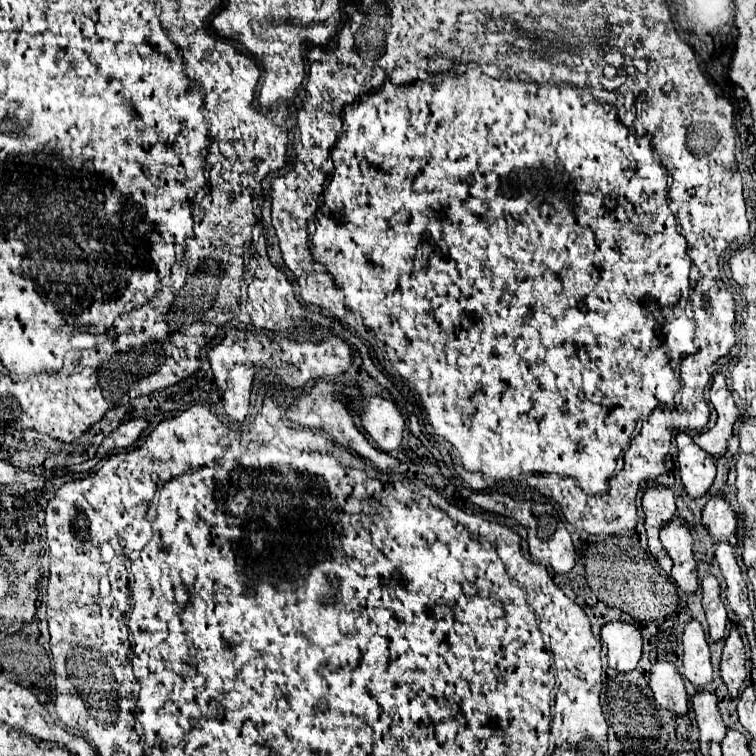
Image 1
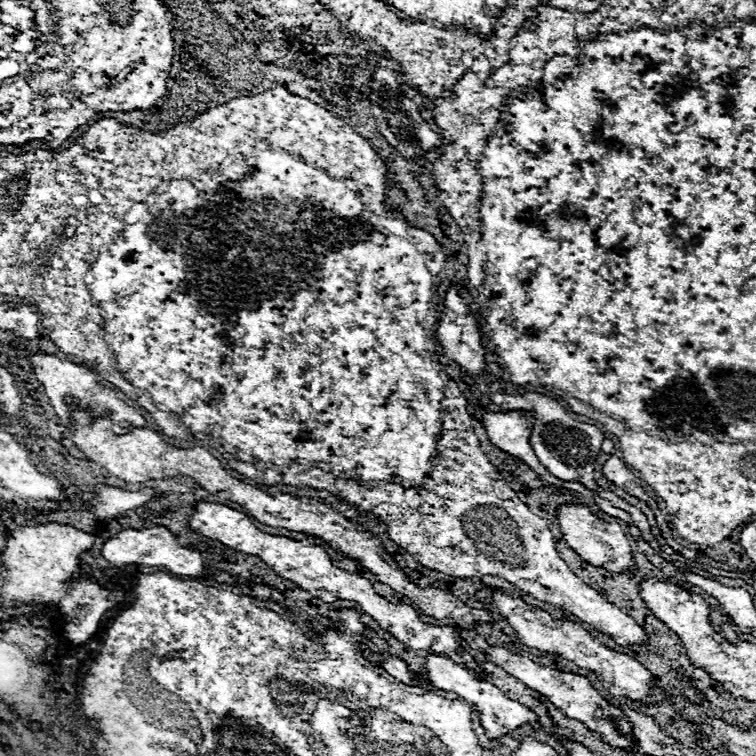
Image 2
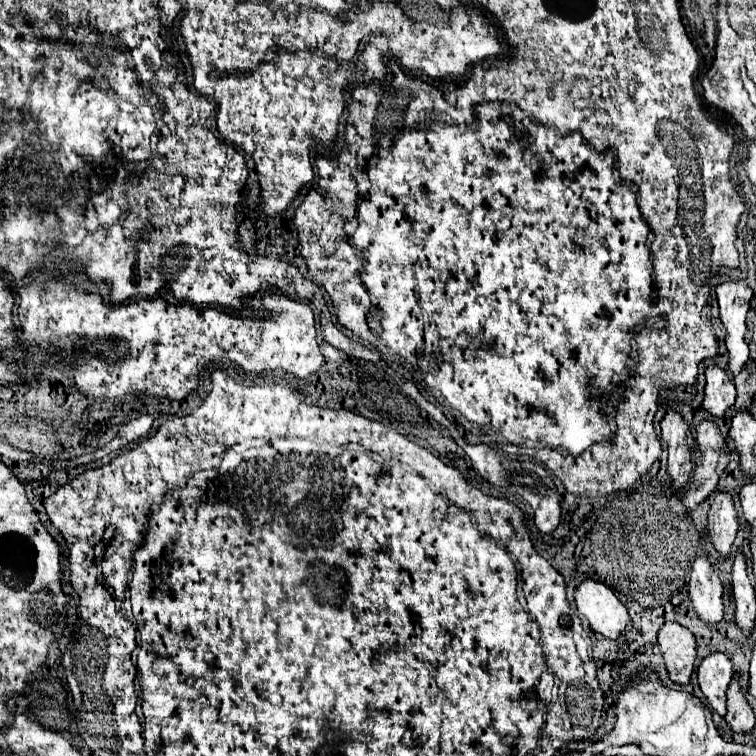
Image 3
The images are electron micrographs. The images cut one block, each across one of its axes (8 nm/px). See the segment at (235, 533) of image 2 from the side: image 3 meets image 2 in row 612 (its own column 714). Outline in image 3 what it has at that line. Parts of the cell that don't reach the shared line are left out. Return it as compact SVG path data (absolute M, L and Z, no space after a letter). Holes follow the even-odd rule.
M708 366L702 408L716 418L724 418L724 412L730 406L734 406L734 398L736 398L736 388L732 376L726 370Z

